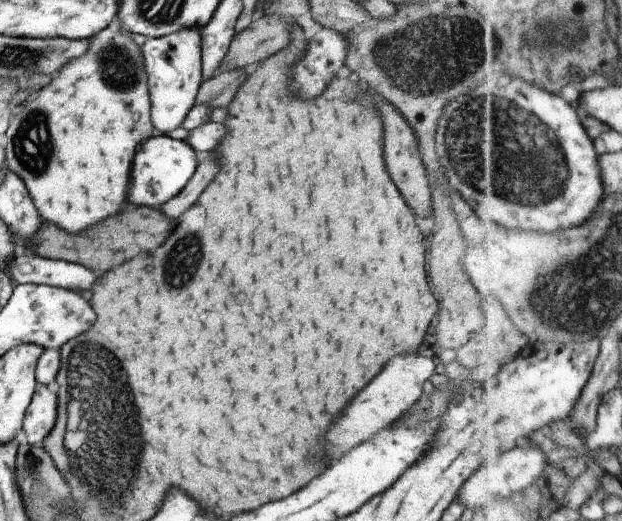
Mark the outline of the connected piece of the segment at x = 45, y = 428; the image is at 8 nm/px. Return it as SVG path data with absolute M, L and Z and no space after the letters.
M39 384L23 419L24 433L31 446L43 445L56 423L57 413L57 392L50 391L47 385Z

